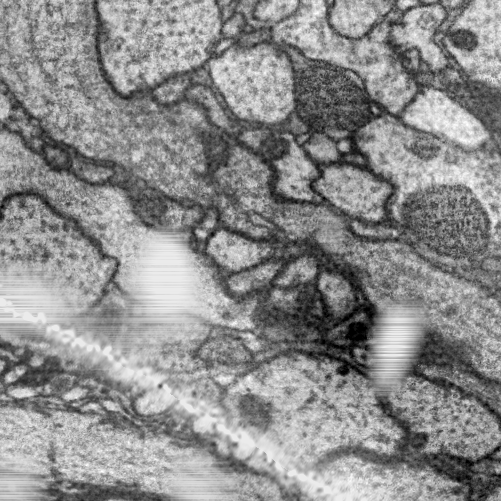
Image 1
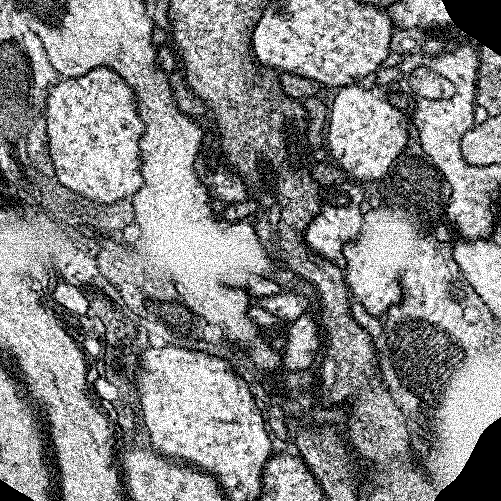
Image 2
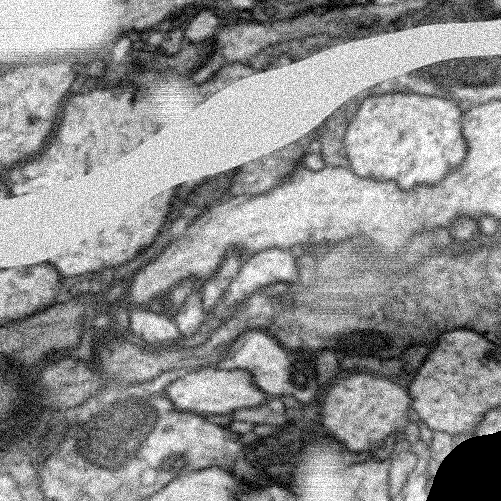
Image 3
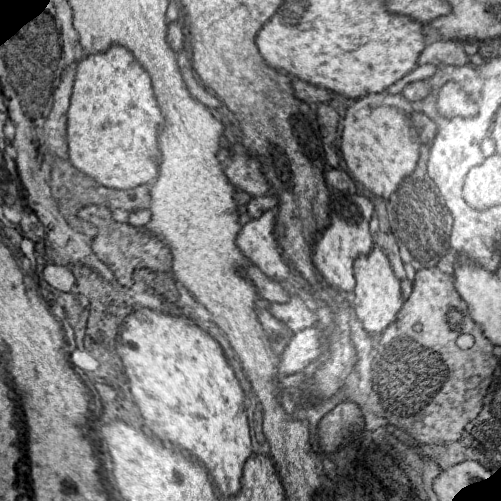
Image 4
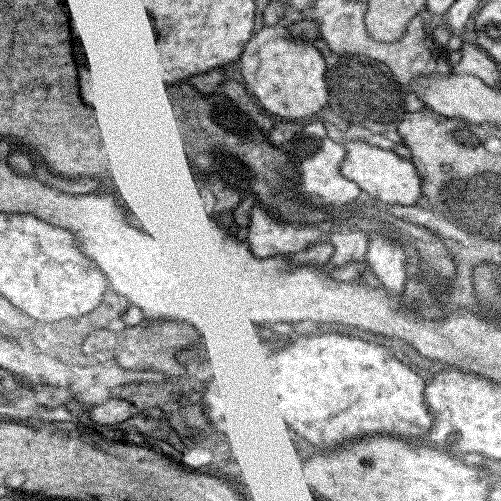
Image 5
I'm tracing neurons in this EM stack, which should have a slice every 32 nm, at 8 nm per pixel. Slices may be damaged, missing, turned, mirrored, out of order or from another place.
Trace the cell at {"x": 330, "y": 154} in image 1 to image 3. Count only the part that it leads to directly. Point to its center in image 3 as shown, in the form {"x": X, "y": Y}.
{"x": 271, "y": 412}

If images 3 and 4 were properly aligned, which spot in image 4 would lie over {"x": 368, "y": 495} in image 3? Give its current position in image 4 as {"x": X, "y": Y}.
{"x": 462, "y": 147}

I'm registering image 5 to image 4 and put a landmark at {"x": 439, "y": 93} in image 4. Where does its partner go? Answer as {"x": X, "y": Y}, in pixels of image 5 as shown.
{"x": 288, "y": 2}

